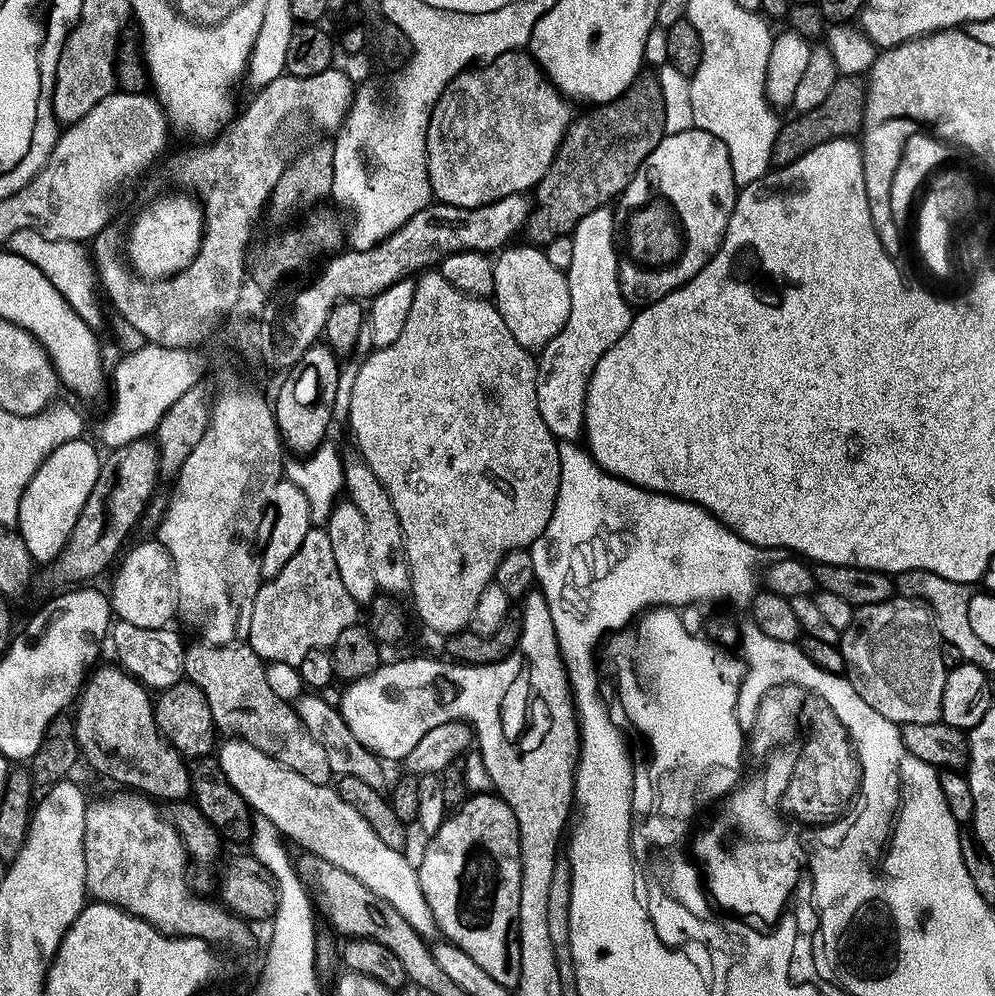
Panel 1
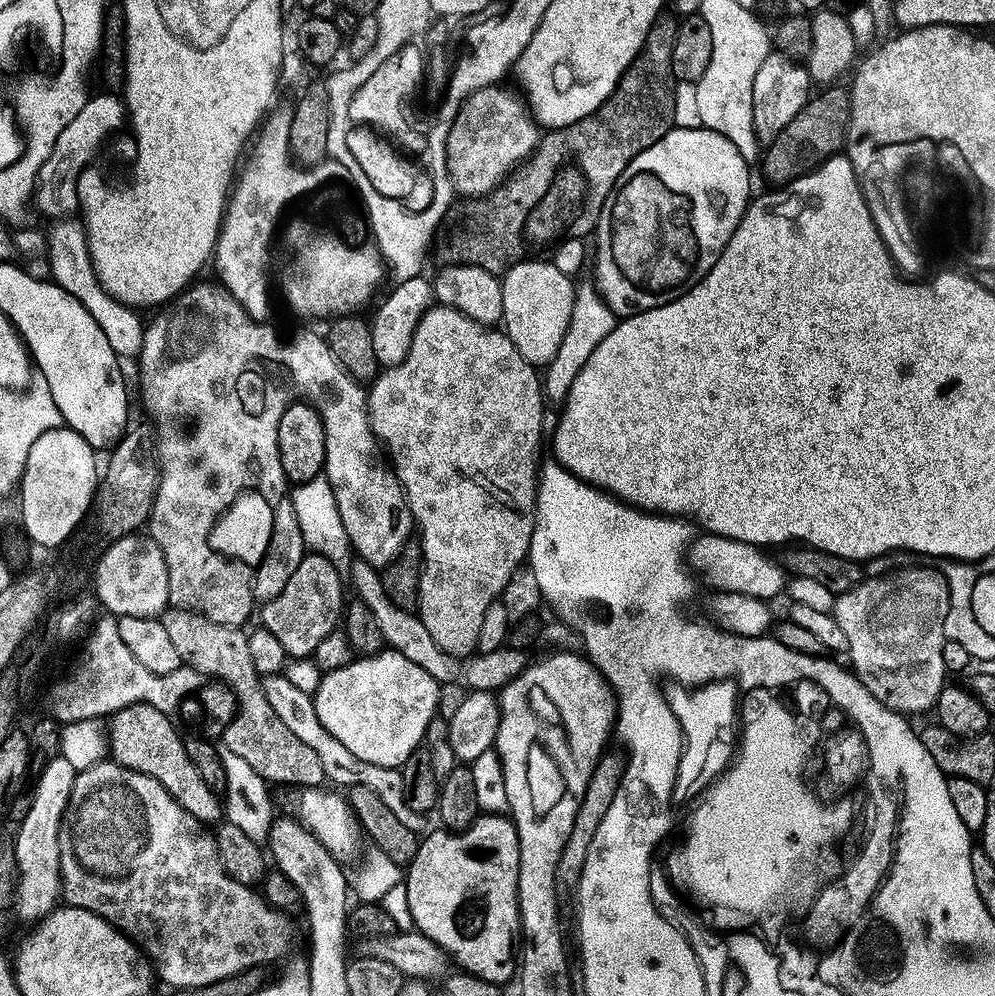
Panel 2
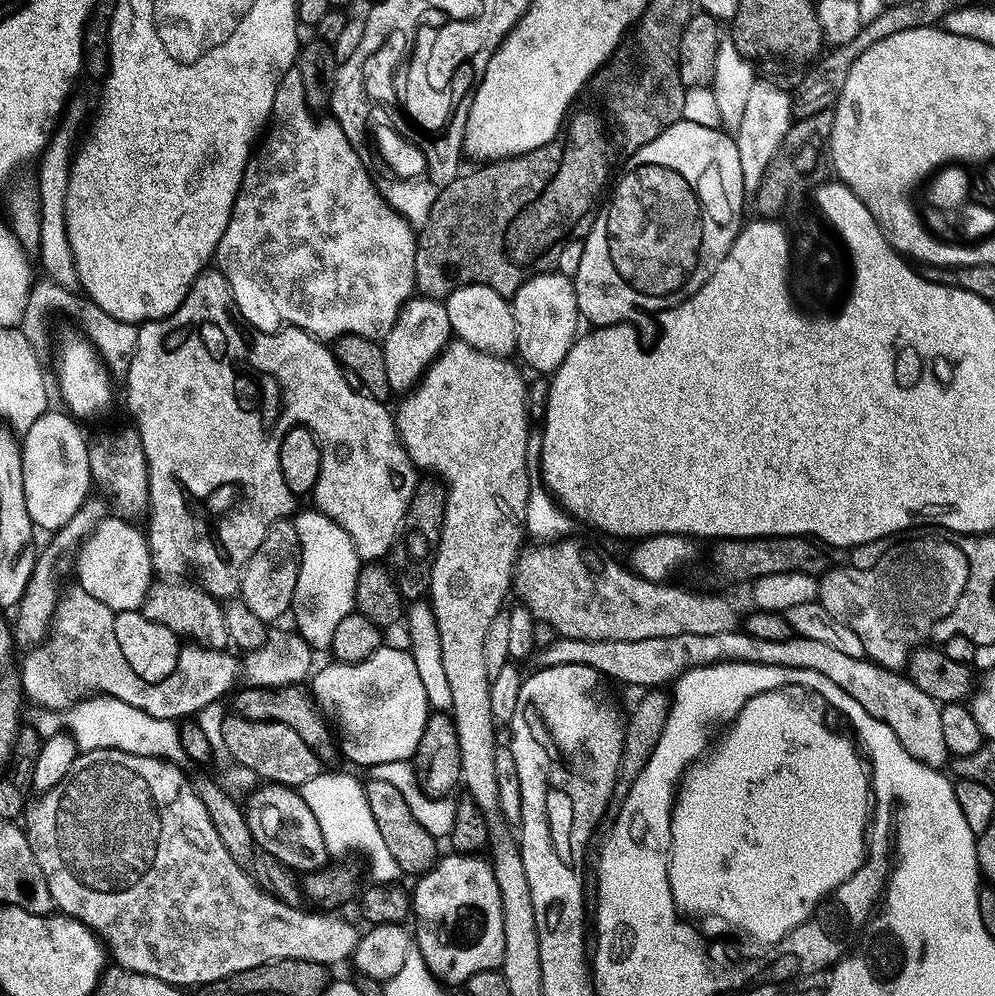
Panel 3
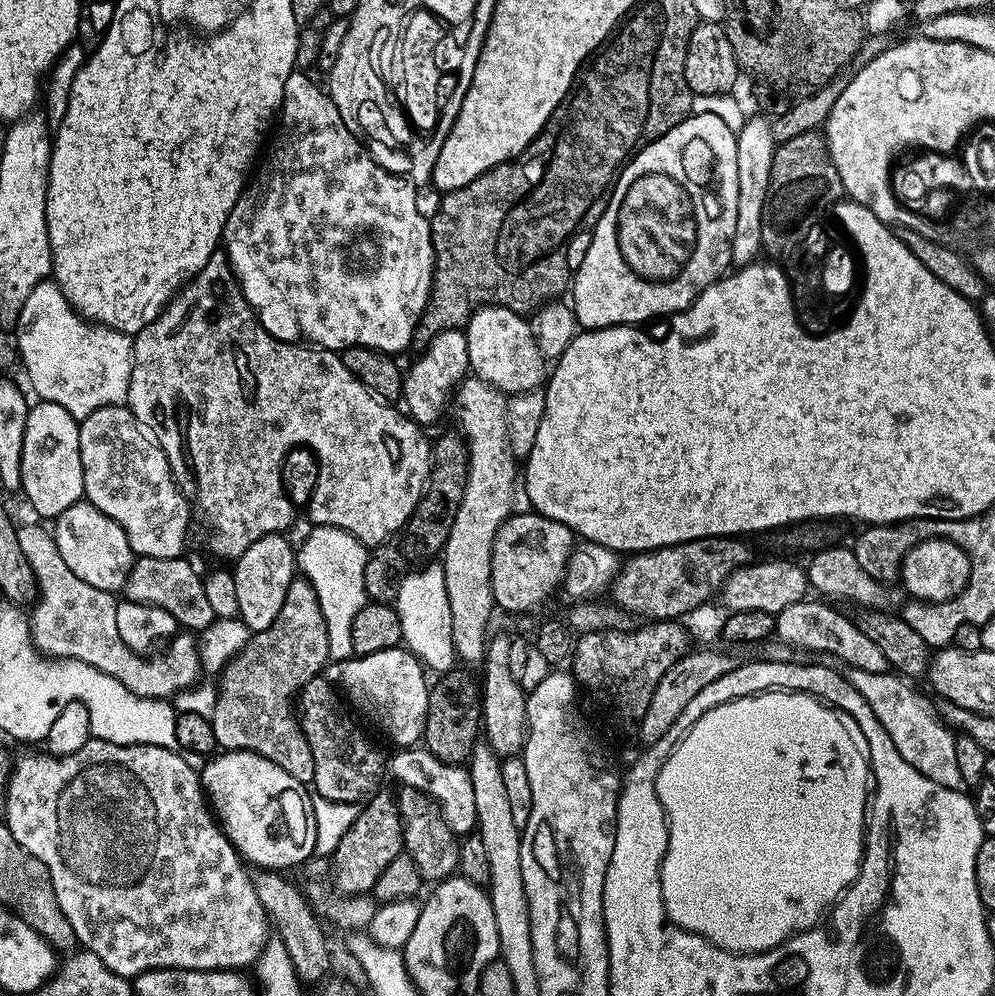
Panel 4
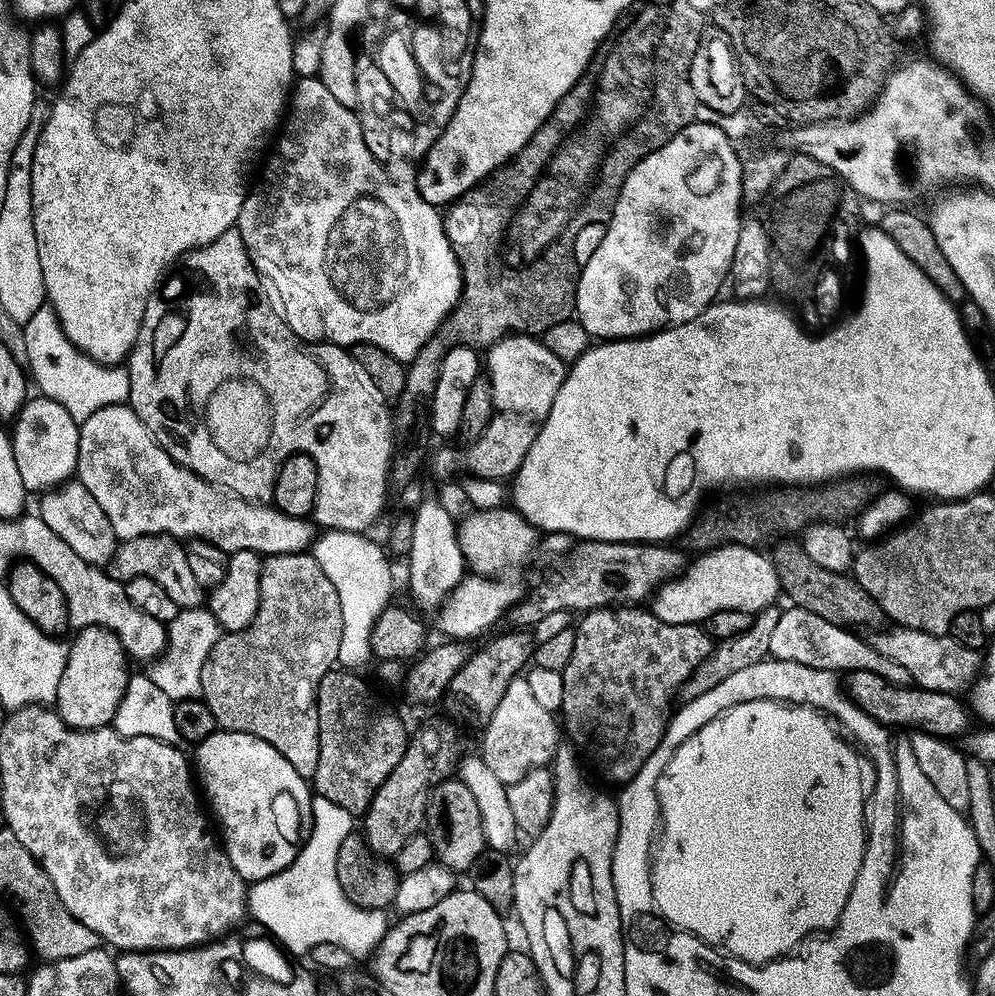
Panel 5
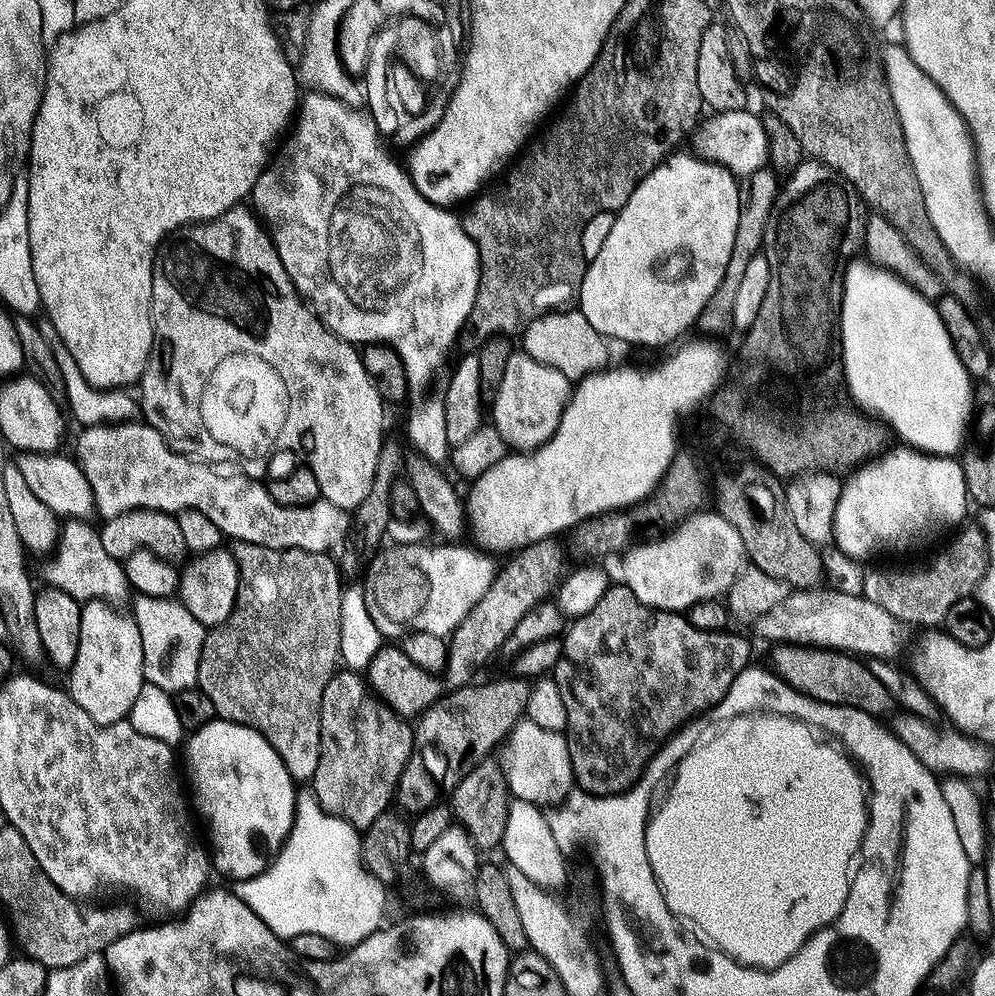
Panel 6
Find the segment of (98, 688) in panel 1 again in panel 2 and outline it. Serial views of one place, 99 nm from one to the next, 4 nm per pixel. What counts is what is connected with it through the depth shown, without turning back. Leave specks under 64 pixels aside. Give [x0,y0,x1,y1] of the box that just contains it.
[106,704,222,825]

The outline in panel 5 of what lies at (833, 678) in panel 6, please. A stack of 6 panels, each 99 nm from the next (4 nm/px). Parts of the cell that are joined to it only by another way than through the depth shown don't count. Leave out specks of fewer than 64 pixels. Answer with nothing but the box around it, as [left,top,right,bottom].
[842,670,969,738]

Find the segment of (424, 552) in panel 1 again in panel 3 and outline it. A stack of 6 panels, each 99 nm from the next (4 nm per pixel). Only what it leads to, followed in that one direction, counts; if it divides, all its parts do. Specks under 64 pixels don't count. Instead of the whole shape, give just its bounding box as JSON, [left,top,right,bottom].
[394,339,530,814]

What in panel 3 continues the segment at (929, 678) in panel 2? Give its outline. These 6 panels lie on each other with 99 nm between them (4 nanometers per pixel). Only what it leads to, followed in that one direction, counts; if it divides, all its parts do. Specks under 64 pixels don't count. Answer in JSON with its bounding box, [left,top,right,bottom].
[818,540,968,670]

